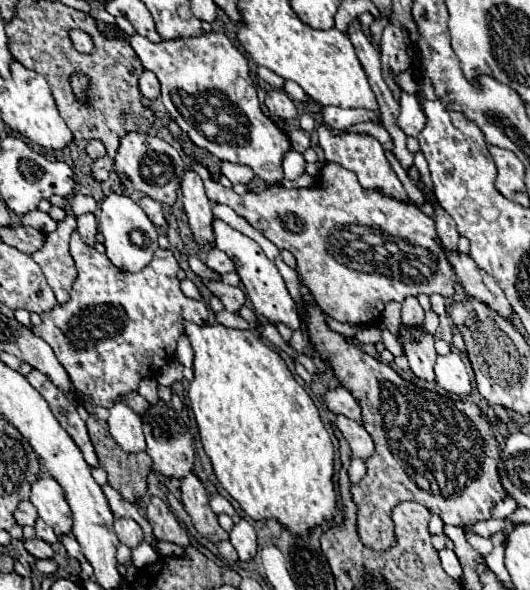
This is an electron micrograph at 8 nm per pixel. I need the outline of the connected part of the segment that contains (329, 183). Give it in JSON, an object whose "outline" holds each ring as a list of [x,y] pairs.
{"outline":[[[327,161],[327,163],[323,165],[323,169],[321,169],[321,173],[319,173],[319,181],[317,181],[317,185],[311,187],[311,189],[285,189],[285,187],[281,187],[281,185],[273,185],[273,187],[267,187],[265,191],[261,191],[261,193],[251,193],[251,191],[247,191],[245,195],[237,195],[233,189],[225,189],[221,183],[213,181],[211,177],[205,179],[203,183],[205,183],[205,193],[207,193],[207,197],[209,197],[213,203],[225,203],[225,205],[229,205],[237,215],[241,215],[241,217],[247,219],[257,231],[261,231],[271,243],[275,243],[279,249],[287,249],[287,251],[291,251],[291,253],[295,255],[299,277],[301,277],[303,283],[311,289],[311,293],[313,293],[317,305],[323,309],[323,313],[325,313],[327,317],[333,317],[333,319],[337,319],[337,321],[341,321],[341,323],[365,323],[365,325],[369,325],[369,323],[379,321],[379,317],[381,317],[381,313],[383,313],[383,309],[385,309],[385,305],[387,305],[389,301],[403,301],[405,297],[409,297],[409,295],[415,297],[415,295],[419,295],[419,293],[425,293],[425,295],[439,293],[439,295],[443,295],[443,297],[453,297],[453,293],[455,293],[455,289],[453,289],[455,277],[453,277],[453,271],[451,271],[451,267],[449,267],[449,263],[447,263],[447,259],[445,259],[445,255],[443,255],[443,249],[441,249],[439,241],[437,241],[437,233],[435,233],[435,229],[433,229],[433,219],[427,217],[425,213],[421,213],[419,209],[415,209],[415,207],[409,205],[409,203],[401,203],[401,201],[397,201],[397,199],[393,199],[393,197],[387,197],[387,195],[383,195],[383,193],[377,191],[377,189],[365,189],[365,187],[357,181],[357,175],[355,175],[353,171],[347,171],[345,167],[341,167],[341,165],[333,163],[333,161]]]}

